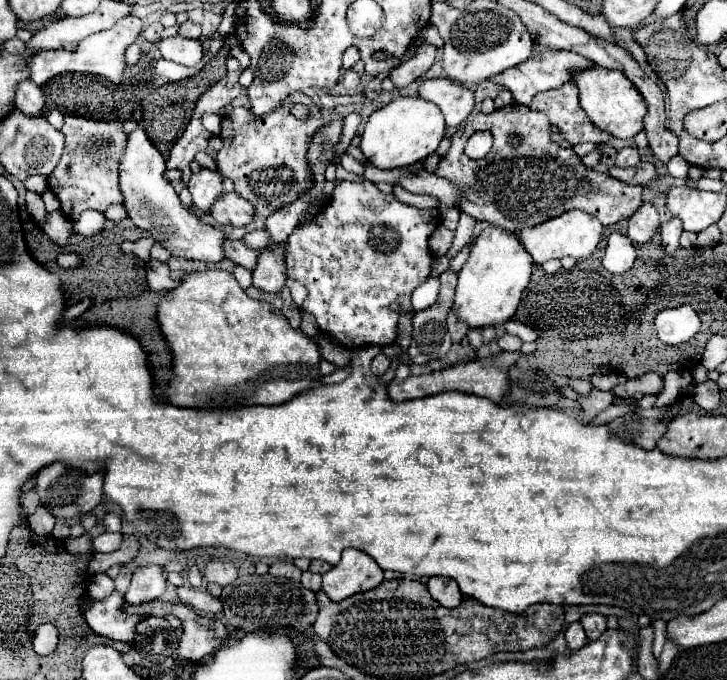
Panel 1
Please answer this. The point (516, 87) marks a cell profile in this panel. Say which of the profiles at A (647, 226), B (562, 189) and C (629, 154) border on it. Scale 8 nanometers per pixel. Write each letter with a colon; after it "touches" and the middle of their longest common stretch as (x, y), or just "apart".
A: apart
B: touches (520, 104)
C: apart

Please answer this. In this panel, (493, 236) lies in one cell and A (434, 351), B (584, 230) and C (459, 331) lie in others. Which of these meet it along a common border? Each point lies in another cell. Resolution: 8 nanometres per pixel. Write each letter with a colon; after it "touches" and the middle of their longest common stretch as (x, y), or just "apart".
A: touches (455, 289)
B: touches (525, 249)
C: touches (459, 318)

